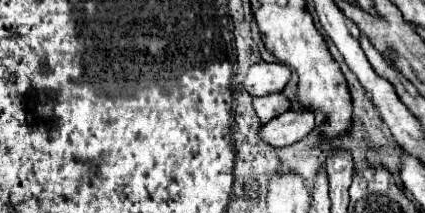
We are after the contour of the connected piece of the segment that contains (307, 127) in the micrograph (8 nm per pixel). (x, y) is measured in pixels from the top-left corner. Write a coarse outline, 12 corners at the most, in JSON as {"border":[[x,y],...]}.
{"border":[[287,111],[261,127],[273,147],[301,141],[315,129],[311,111]]}

